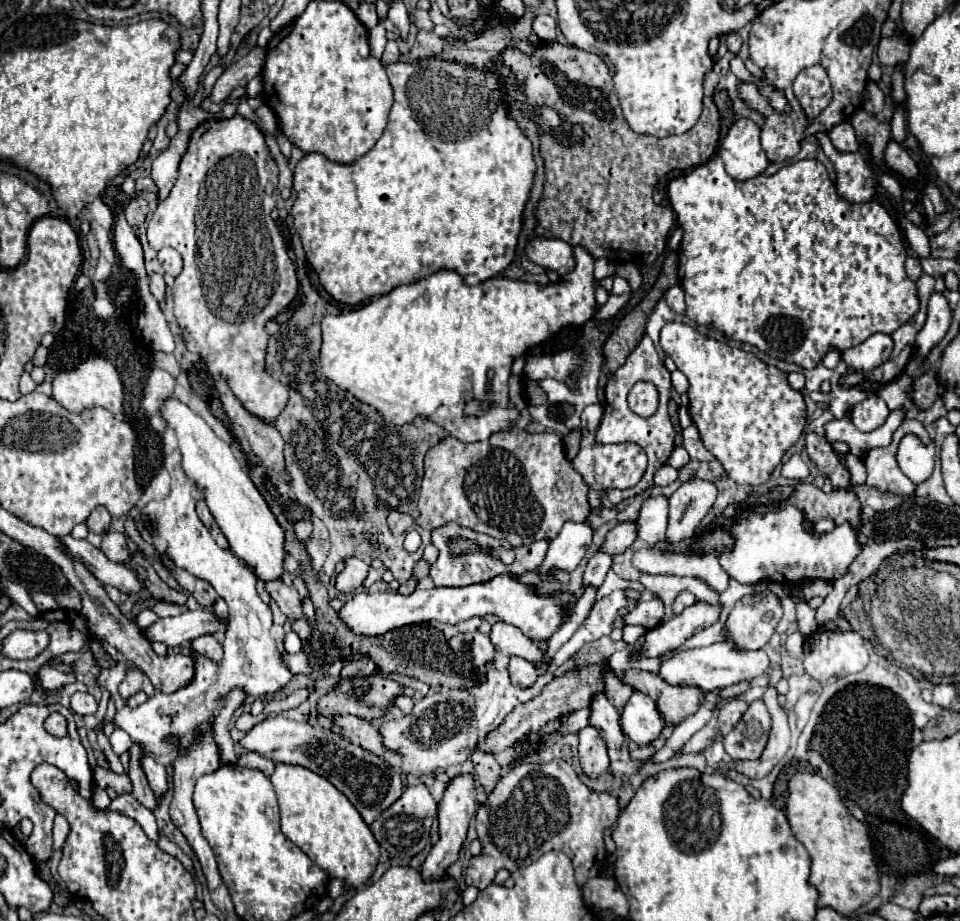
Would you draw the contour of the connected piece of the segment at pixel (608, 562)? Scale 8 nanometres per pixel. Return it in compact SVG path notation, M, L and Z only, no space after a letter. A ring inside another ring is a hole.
M598 550L590 556L588 560L588 566L586 566L586 572L584 572L584 584L592 584L592 586L600 586L604 582L604 576L606 572L610 570L612 566L612 556Z

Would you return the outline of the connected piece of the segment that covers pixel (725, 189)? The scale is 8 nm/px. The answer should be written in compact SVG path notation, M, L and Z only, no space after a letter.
M714 154L708 162L696 166L690 174L676 178L668 188L668 196L670 196L670 204L676 212L678 224L684 230L684 236L680 242L680 252L678 252L678 280L686 292L686 316L698 324L714 326L716 330L724 332L732 340L748 342L748 344L760 348L762 352L770 354L772 358L782 358L786 362L794 362L794 364L810 370L816 364L820 364L822 358L830 350L844 352L844 350L864 342L868 336L872 336L876 332L892 334L892 332L896 332L896 328L906 324L918 312L916 284L908 278L906 268L904 268L908 254L906 254L906 248L902 242L902 232L900 232L898 224L890 218L886 208L882 208L878 202L850 204L844 198L840 198L834 184L828 178L824 164L818 160L800 160L796 164L780 168L772 176L760 174L746 182L736 182L726 174L726 170L722 166L722 158L718 154Z

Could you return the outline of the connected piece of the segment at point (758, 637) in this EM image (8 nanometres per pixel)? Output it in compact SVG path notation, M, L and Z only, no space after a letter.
M774 594L746 596L730 612L722 634L740 652L760 650L774 634L780 616L780 600Z

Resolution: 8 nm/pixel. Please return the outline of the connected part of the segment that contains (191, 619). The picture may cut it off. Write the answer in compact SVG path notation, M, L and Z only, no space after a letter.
M194 610L176 618L162 618L152 624L144 634L150 640L164 642L166 646L182 646L196 640L196 636L216 636L226 632L226 620L220 620L212 610Z

